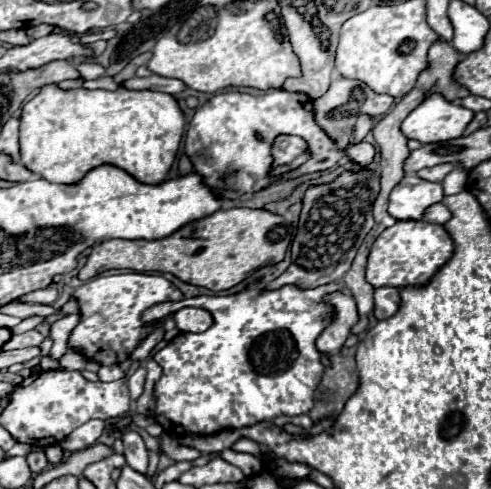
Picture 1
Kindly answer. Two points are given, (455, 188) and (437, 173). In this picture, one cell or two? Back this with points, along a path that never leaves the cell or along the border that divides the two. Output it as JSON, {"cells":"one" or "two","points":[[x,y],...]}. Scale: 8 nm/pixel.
{"cells":"two","points":[[443,183],[443,180],[445,180],[447,174],[450,174],[456,167]]}

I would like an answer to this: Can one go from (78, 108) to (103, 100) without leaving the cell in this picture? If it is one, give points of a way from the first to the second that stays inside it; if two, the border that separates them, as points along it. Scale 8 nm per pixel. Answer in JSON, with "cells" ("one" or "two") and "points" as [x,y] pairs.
{"cells":"one","points":[[91,107]]}

